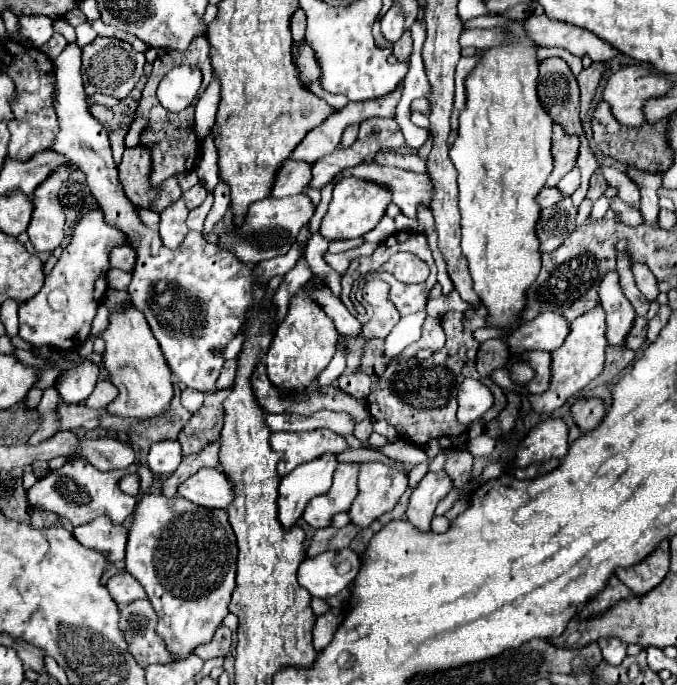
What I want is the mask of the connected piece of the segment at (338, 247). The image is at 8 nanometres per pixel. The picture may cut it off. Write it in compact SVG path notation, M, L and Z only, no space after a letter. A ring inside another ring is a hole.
M350 239L350 241L332 241L328 251L330 253L342 253L342 251L348 251L348 249L354 249L354 247L360 247L364 241L362 239Z

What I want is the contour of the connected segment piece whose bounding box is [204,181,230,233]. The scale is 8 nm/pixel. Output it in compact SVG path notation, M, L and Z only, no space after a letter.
M220 181L216 185L216 189L214 189L214 205L212 205L212 209L210 209L210 213L208 213L206 221L204 221L204 233L212 231L214 223L222 219L222 215L228 209L228 205L230 205L230 189L226 187L224 181Z

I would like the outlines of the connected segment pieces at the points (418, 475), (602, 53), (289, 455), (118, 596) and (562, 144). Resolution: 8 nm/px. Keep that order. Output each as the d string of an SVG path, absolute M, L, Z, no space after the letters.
M420 463L418 467L414 467L414 469L408 473L408 485L410 485L410 487L416 487L418 481L426 475L426 471L428 471L428 463Z
M530 15L526 19L526 31L542 47L560 47L578 57L588 55L592 61L608 61L618 55L612 45L594 33L564 21L554 21L546 15Z
M328 429L306 431L306 433L272 433L270 447L280 453L278 461L278 475L284 477L292 469L302 463L308 463L322 453L342 453L348 449L348 443L338 435L330 433Z
M130 573L114 575L108 581L108 591L114 597L114 601L118 601L118 605L128 605L138 599L148 599L144 587L138 581L134 581L134 577L130 577Z
M554 123L552 127L551 152L554 157L554 169L546 181L546 187L556 187L556 183L576 165L580 139L578 137L566 137L559 133L559 124Z

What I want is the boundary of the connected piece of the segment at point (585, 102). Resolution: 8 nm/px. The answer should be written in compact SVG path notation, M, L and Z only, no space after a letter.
M592 63L588 69L584 69L576 79L578 79L578 85L580 85L580 101L582 101L582 117L588 113L590 109L590 103L592 103L592 97L594 97L594 91L600 83L600 77L602 77L602 71L604 71L604 65L602 63Z

